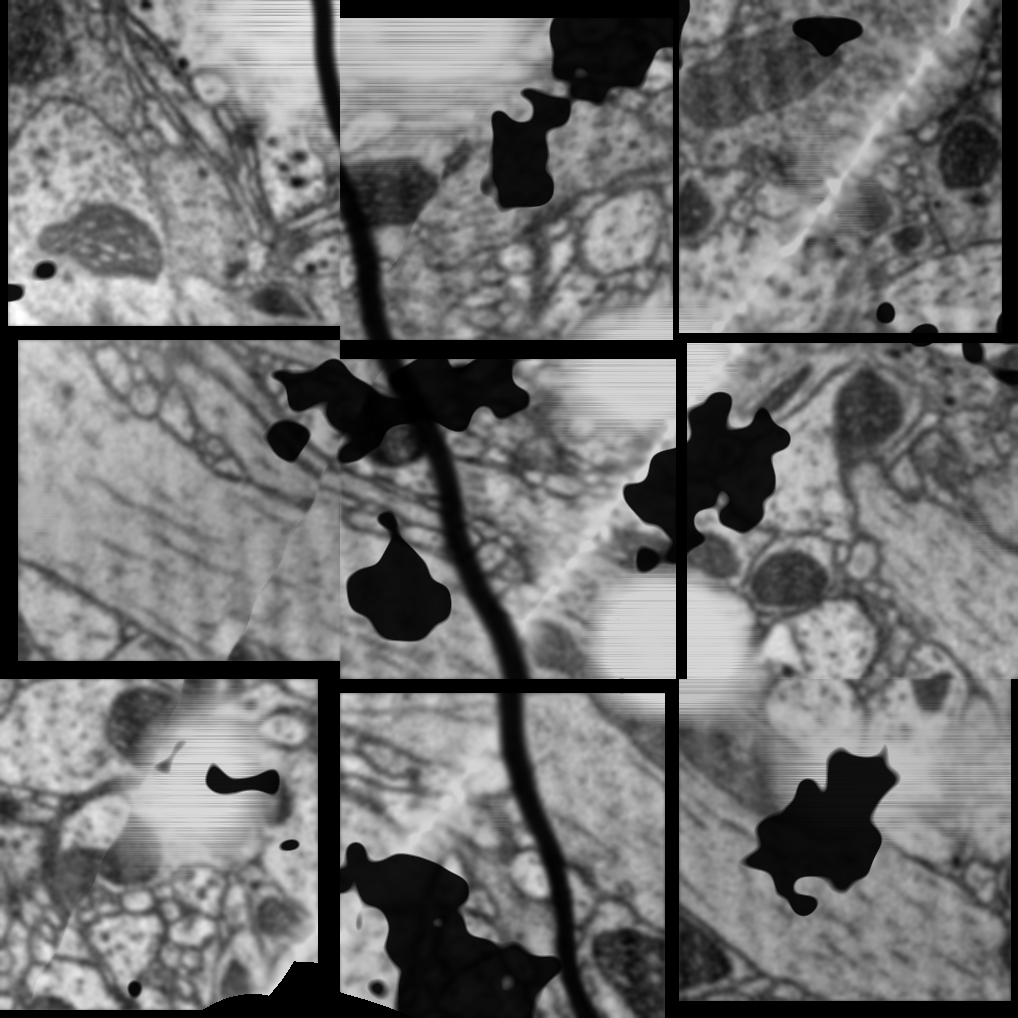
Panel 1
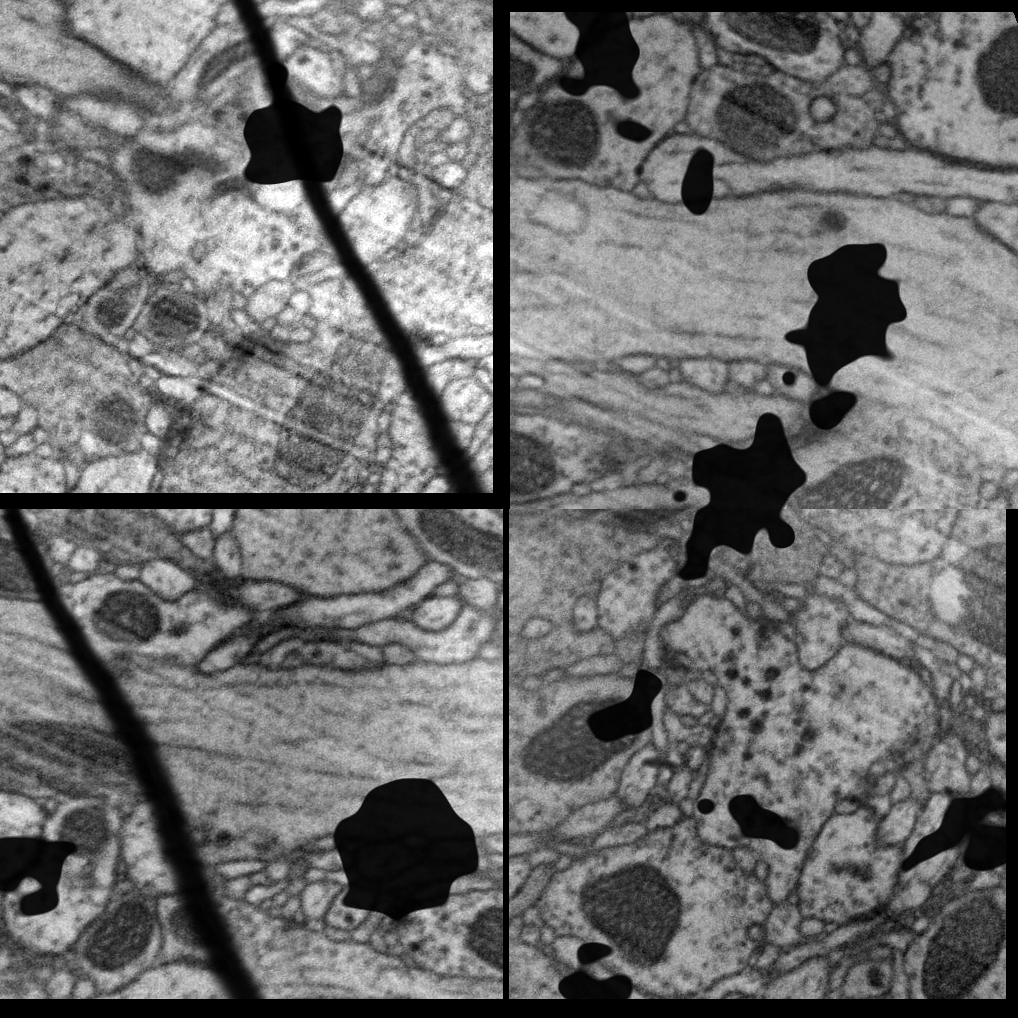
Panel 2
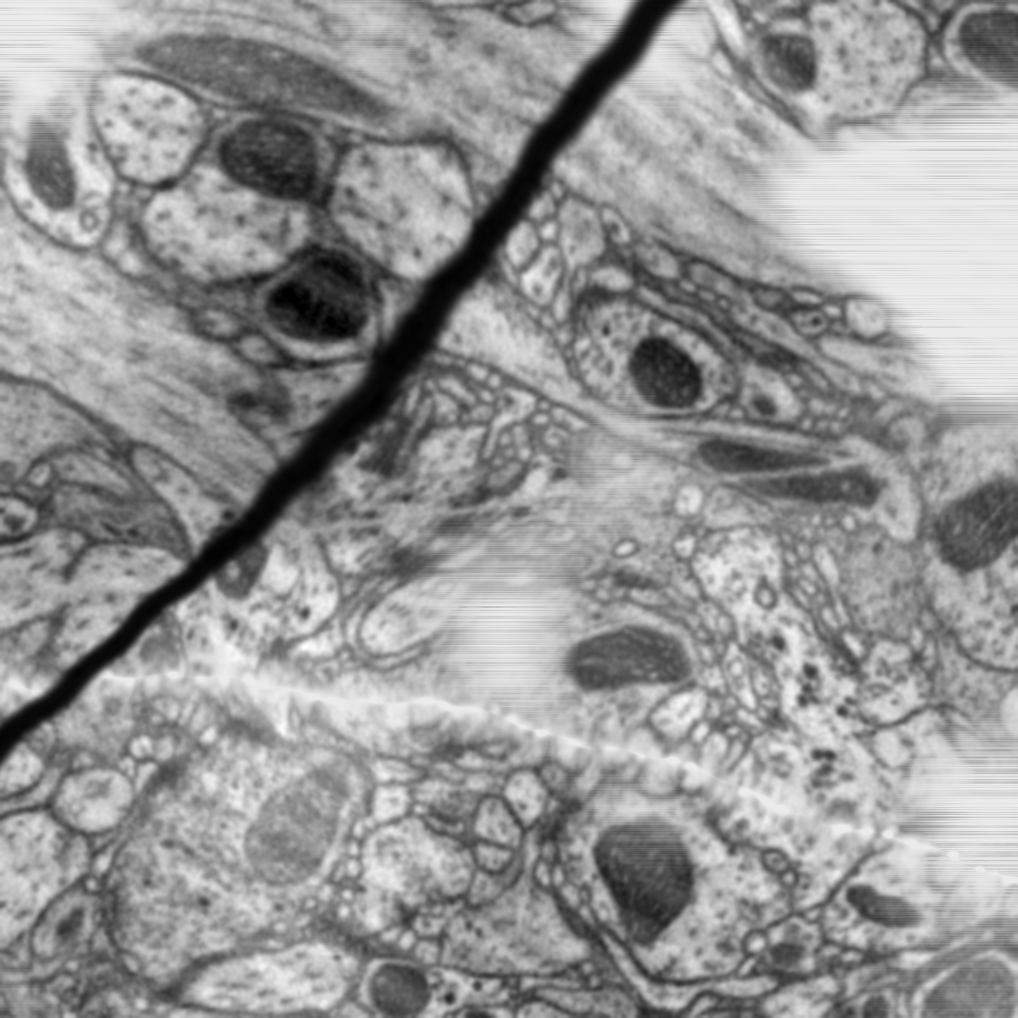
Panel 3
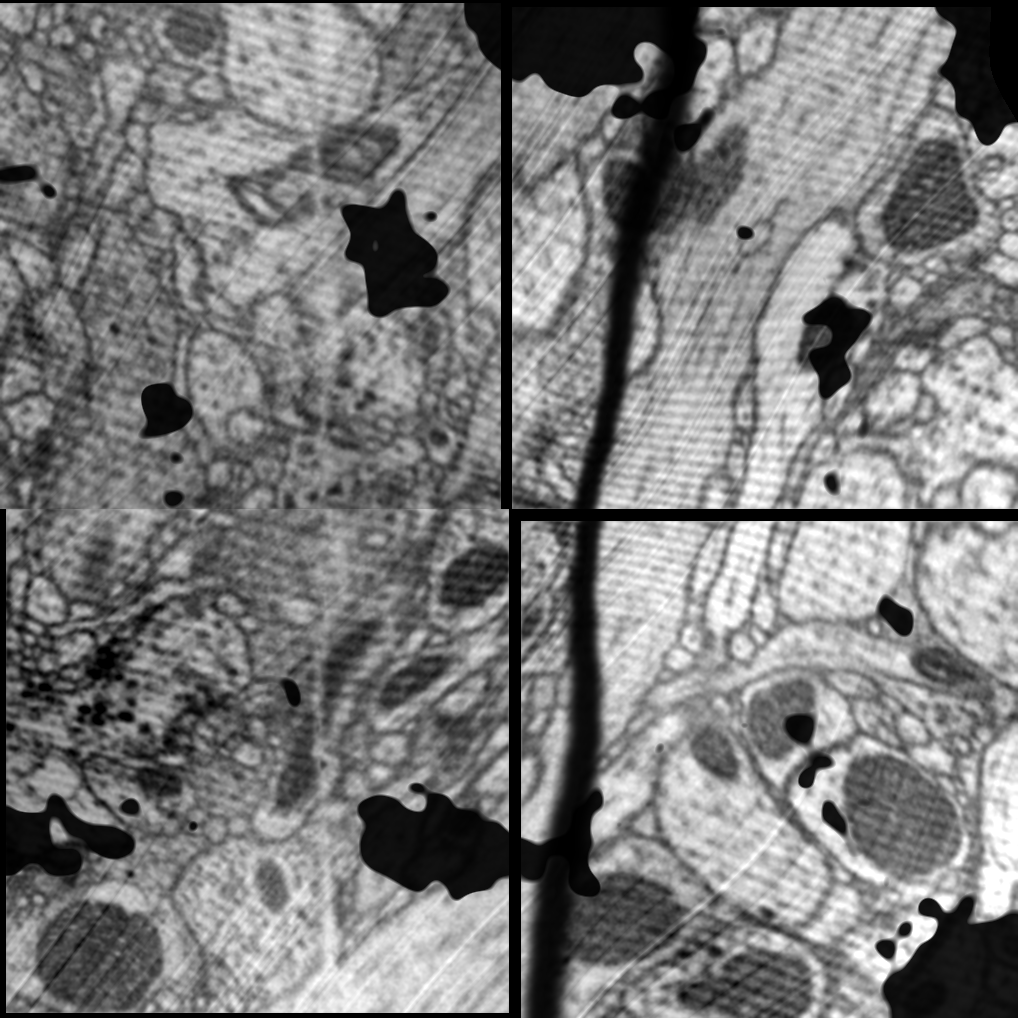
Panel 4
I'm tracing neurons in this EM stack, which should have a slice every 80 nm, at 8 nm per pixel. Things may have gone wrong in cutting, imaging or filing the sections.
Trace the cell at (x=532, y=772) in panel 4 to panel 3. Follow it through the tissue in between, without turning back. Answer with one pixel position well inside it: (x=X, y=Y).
(x=866, y=317)

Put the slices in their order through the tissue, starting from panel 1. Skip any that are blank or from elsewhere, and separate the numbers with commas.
1, 2, 3, 4

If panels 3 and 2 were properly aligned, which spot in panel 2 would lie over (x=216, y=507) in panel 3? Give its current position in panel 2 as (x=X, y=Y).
(x=115, y=128)

